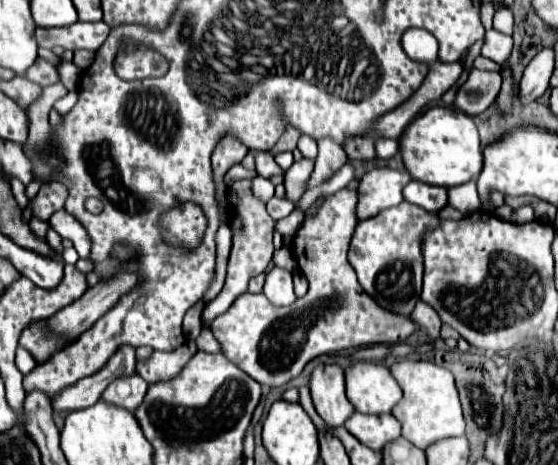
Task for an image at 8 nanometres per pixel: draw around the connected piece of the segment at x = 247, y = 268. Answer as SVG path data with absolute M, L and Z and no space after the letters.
M242 179L242 181L236 181L232 187L230 187L230 201L232 201L232 207L234 211L240 215L240 221L242 221L242 227L234 233L232 237L232 253L230 253L230 261L228 261L228 277L226 277L226 285L224 289L220 291L220 295L210 301L204 311L202 311L202 321L204 323L210 323L212 319L216 319L218 315L222 315L224 311L228 311L228 307L234 303L234 299L242 293L248 291L248 281L260 273L266 271L268 263L272 261L272 253L274 253L274 247L272 247L272 233L274 233L274 219L270 219L266 207L262 201L258 201L252 191L250 191L250 179Z

